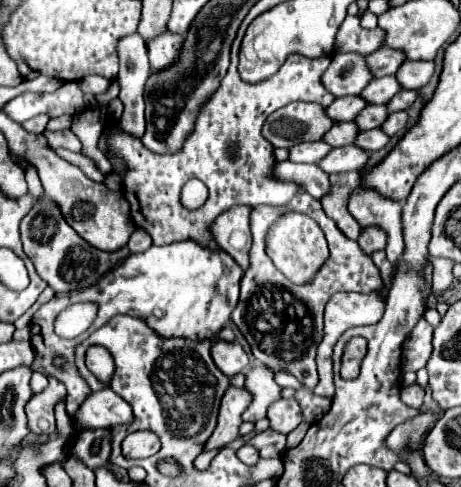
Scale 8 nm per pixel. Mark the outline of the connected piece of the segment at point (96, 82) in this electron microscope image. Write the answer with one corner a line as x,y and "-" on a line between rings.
88,76
88,78
80,80
80,88
90,90
92,94
104,94
108,90
108,86
110,86
110,80
100,78
100,76

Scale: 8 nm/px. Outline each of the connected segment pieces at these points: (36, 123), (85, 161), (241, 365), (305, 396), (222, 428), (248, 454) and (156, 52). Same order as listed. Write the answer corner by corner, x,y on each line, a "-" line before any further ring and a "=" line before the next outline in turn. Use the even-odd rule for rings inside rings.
36,116
22,123
23,128
34,134
42,134
49,122
49,117
=
56,148
56,154
60,154
64,160
80,166
80,170
90,178
90,180
96,180
96,182
102,182
104,180
104,174
98,170
96,162
84,154
76,154
76,152
70,152
66,148
=
214,340
212,342
212,358
214,358
216,366
226,376
234,376
238,372
244,372
244,368
248,366
248,356
238,342
=
300,388
296,390
296,400
302,408
302,416
308,424
314,424
328,408
330,408
330,402
328,398
322,398
322,396
316,396
314,392
310,392
308,388
=
230,386
222,398
220,414
218,414
218,426
210,440
206,442
206,450
212,448
224,448
232,440
238,438
238,426
242,424
242,414
252,404
252,394
246,388
=
244,444
236,454
238,454
238,458
240,458
244,464
248,464
248,466
254,466
254,464
258,462
258,458
260,458
260,456
258,456
258,450
256,450
254,446
250,446
250,444
=
164,32
164,36
156,36
156,40
148,42
148,56
150,61
150,72
160,72
164,68
170,68
176,64
184,37
174,32

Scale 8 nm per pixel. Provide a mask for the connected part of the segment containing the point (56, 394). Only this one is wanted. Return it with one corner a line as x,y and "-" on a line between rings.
50,380
48,388
40,394
34,394
30,402
26,404
26,416
28,416
28,428
34,434
52,434
54,424
54,406
60,398
66,396
66,388
58,380

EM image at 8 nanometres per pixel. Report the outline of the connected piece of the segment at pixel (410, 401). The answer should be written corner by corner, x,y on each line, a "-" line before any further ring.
414,382
414,384
410,384
410,386
404,386
400,394
402,394
402,402
404,402
404,404
408,404
408,406
412,406
412,408
420,408
420,406
422,406
424,388
422,388
418,382

